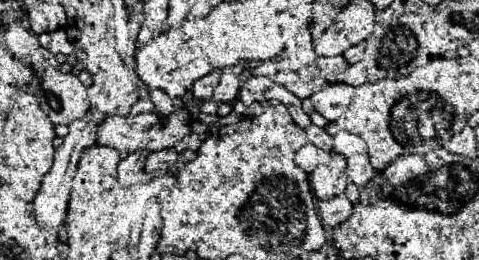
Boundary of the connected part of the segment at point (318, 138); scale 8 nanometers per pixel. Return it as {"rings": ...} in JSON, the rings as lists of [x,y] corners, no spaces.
{"rings":[[[309,124],[309,128],[307,128],[307,138],[309,138],[311,144],[319,146],[319,150],[323,150],[323,152],[331,152],[331,150],[333,150],[333,136],[329,136],[329,134],[325,132],[325,128],[319,128],[319,126],[315,126],[315,124]]]}

